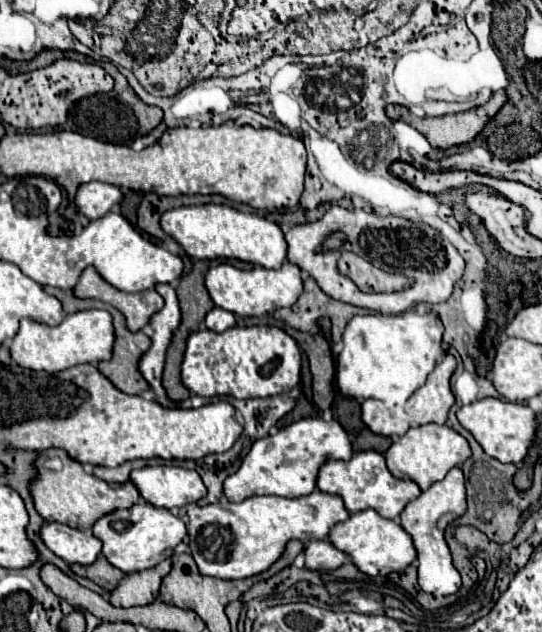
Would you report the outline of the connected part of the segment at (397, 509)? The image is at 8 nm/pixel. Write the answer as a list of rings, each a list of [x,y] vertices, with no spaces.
[[[377,451],[355,453],[353,459],[349,461],[325,461],[325,465],[319,469],[317,487],[323,493],[339,495],[349,513],[375,509],[381,517],[393,519],[393,521],[397,521],[399,513],[405,509],[409,501],[421,495],[421,489],[413,481],[403,481],[391,475],[385,465],[385,457]]]

